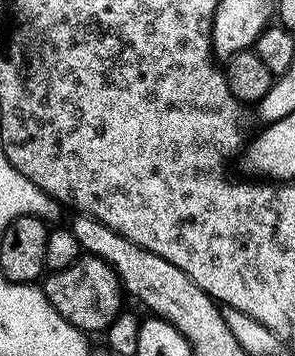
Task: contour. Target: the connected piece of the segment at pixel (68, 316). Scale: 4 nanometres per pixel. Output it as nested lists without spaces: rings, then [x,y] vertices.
[[[83,255],[68,269],[49,273],[43,281],[42,289],[51,306],[64,320],[90,336],[98,332],[107,333],[124,308],[123,286],[116,270],[92,255]]]

